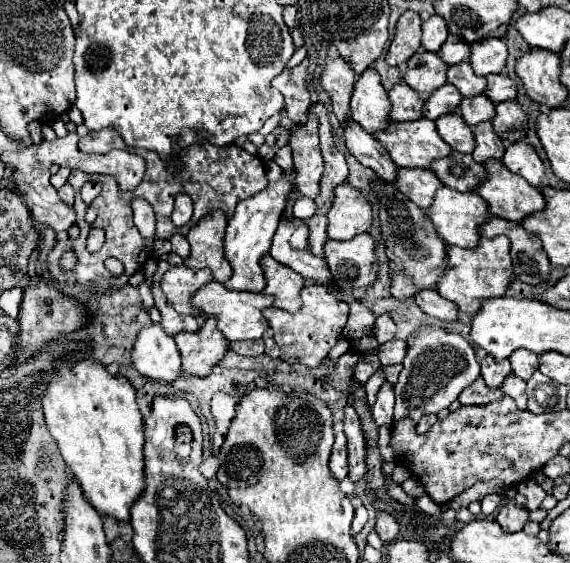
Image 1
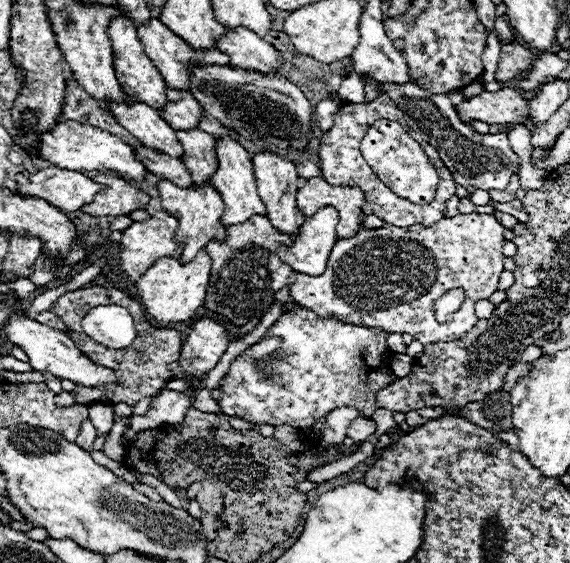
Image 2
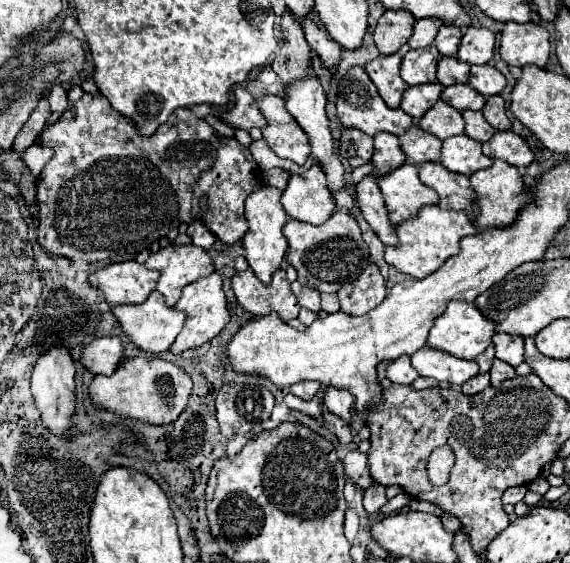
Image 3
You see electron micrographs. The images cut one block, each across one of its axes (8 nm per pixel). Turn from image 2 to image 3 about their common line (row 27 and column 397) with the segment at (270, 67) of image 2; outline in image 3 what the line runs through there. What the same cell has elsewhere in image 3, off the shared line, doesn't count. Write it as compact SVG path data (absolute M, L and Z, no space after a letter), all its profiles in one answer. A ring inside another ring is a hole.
M372 174L364 176L356 184L356 200L358 200L358 208L362 210L364 220L378 234L378 238L386 246L398 244L398 238L394 234L394 224L390 224L390 220L388 220L388 210L386 210L384 198L382 198L382 192Z

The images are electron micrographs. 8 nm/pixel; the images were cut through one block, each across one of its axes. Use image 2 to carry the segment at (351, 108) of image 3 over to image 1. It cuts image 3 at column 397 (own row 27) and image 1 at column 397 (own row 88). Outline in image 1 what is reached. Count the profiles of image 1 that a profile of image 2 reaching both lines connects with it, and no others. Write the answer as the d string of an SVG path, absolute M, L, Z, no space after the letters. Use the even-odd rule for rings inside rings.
M428 118L414 122L390 122L386 130L376 134L376 140L388 150L400 168L430 168L434 160L440 160L452 152L452 148L438 136L434 122Z

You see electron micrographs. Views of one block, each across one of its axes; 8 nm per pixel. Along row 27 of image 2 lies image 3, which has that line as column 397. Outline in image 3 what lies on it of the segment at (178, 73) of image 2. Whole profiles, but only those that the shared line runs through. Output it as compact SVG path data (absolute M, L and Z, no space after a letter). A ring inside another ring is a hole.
M386 132L374 134L374 156L372 156L372 162L374 162L376 170L378 170L376 176L392 172L400 164L404 164L404 160L406 160L406 156L400 150L398 136L386 134Z

